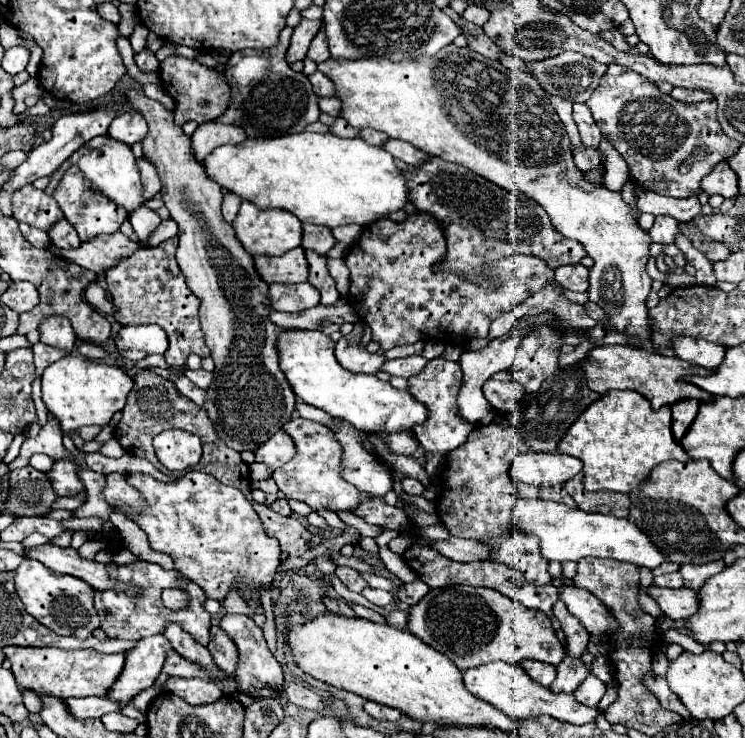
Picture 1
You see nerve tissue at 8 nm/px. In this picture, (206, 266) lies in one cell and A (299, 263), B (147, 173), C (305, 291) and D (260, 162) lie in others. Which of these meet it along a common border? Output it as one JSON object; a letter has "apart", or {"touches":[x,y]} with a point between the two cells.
{"A":{"touches":[258,271]},"B":{"touches":[156,171]},"C":{"touches":[269,298]},"D":{"touches":[210,177]}}

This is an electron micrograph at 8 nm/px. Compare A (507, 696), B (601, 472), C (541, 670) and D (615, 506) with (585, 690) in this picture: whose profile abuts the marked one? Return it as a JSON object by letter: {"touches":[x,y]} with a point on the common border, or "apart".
{"A":{"touches":[582,702]},"B":"apart","C":"apart","D":"apart"}

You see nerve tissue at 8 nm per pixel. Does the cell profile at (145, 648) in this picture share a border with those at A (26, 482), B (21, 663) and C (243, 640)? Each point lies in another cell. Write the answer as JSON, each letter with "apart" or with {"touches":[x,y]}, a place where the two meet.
{"A":"apart","B":{"touches":[118,675]},"C":"apart"}

